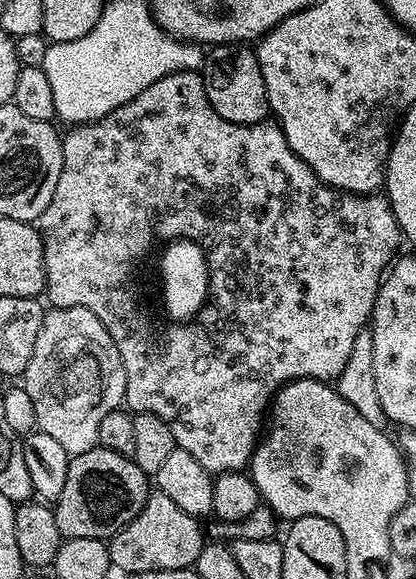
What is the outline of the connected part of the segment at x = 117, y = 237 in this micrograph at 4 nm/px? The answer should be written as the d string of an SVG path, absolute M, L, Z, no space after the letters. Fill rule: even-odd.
M199 71L169 73L161 77L161 81L153 81L149 89L137 93L133 101L125 101L125 105L113 109L113 113L92 123L72 126L68 131L71 132L62 136L63 164L61 177L57 177L57 189L53 189L53 201L45 205L45 213L41 213L37 220L45 257L46 302L51 302L52 308L89 309L89 313L93 313L93 317L97 317L97 321L101 321L105 329L109 329L109 337L113 337L125 365L125 403L132 412L144 411L161 417L161 421L171 426L175 446L185 449L185 453L191 454L206 471L242 472L250 464L251 454L260 442L265 416L276 393L294 379L316 379L322 383L331 383L338 380L345 369L357 337L368 326L379 284L383 282L385 272L400 250L399 222L390 201L383 193L353 195L325 186L313 173L313 169L309 169L309 165L305 165L305 161L301 161L301 157L297 157L297 153L289 149L285 133L274 121L253 125L237 125L233 121L225 121L225 117L221 117L221 113L217 113L217 109L209 105L209 97L205 93L203 77ZM181 239L190 239L207 255L207 276L211 282L209 298L198 315L190 321L158 323L157 320L150 319L146 309L139 304L139 295L135 292L135 263L141 262L155 246L158 248Z

